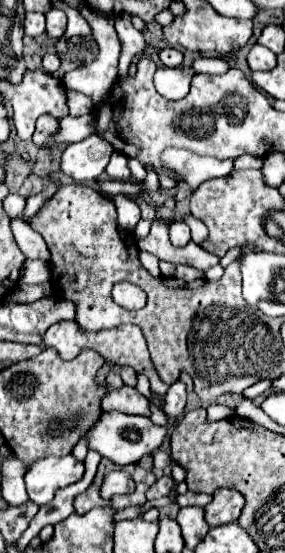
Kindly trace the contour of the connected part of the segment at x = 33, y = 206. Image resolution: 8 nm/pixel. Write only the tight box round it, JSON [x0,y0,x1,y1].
[22,180,59,223]

